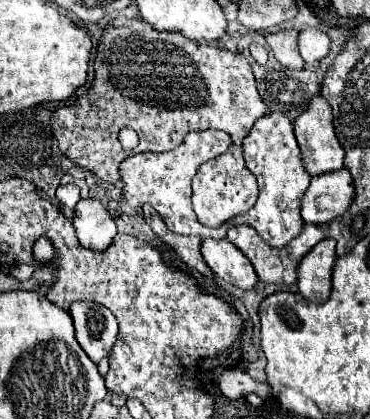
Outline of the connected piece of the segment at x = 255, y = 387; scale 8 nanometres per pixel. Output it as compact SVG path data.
M235 367L235 369L225 369L219 377L217 377L217 385L219 391L227 397L227 399L239 399L245 397L249 393L257 393L259 397L267 399L271 395L271 387L253 381L243 369Z

